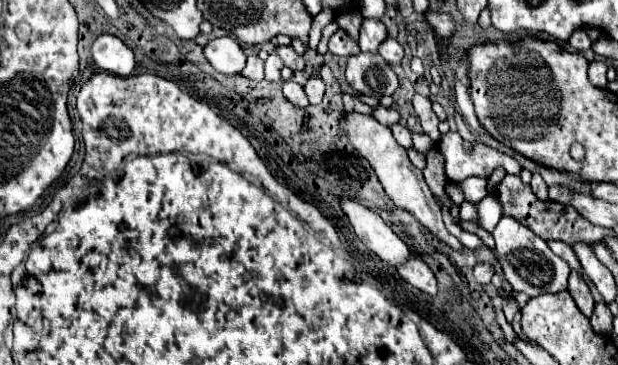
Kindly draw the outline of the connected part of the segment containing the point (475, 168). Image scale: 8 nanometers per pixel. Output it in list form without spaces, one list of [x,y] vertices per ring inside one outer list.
[[[452,131],[442,137],[438,147],[446,159],[444,169],[450,181],[464,181],[470,175],[488,179],[492,175],[492,169],[498,165],[502,165],[506,173],[512,173],[512,175],[520,175],[522,171],[522,165],[514,157],[504,155],[502,151],[486,147],[482,143],[476,143],[474,151],[466,153],[462,147],[462,137]]]

